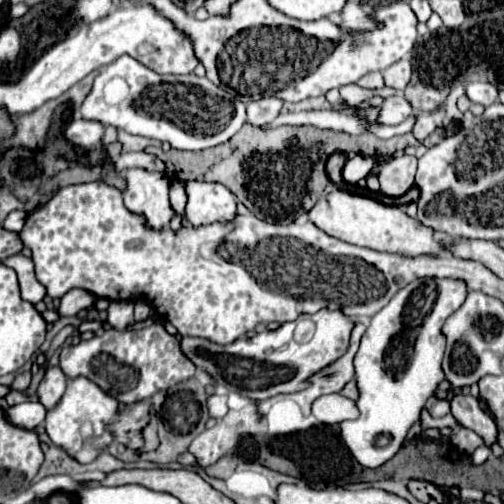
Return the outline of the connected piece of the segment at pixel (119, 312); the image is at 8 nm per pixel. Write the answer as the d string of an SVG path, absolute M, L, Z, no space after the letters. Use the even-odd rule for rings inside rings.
M119 300L111 302L107 308L107 324L115 330L125 330L129 324L135 322L133 318L133 302L131 300Z

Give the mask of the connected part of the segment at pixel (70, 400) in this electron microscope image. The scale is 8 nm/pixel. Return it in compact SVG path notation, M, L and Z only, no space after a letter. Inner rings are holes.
M73 378L67 382L67 390L63 394L63 398L59 400L59 404L47 412L45 418L45 430L49 434L49 438L53 440L55 446L59 446L61 450L65 450L67 454L71 454L71 458L75 458L81 464L89 464L93 462L111 442L113 434L109 430L109 420L113 420L113 416L117 414L119 402L111 396L107 396L95 382L87 380L87 378ZM89 422L91 430L93 430L93 438L101 436L101 440L91 440L91 436L81 436L81 426Z

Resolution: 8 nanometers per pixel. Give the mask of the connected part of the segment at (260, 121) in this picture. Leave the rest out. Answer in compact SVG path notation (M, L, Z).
M261 98L257 102L251 102L247 106L247 120L253 126L263 126L277 118L277 114L281 112L281 106L283 106L283 100L279 98Z

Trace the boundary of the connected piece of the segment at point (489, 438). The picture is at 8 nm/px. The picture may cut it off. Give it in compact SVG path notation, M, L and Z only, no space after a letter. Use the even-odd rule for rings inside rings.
M457 394L451 400L451 412L457 418L457 422L473 432L477 432L483 438L485 446L493 446L497 442L497 424L493 418L479 408L479 400L471 394Z

